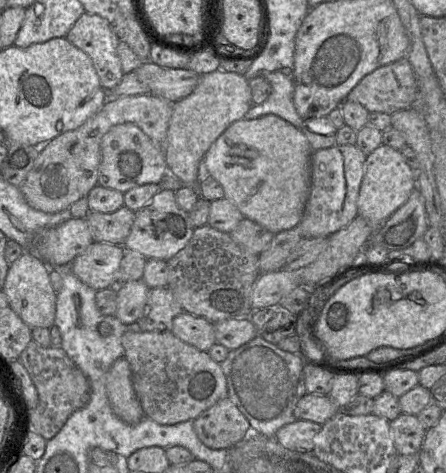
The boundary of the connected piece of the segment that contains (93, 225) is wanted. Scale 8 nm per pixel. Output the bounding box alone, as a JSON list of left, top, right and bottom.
[86,205,135,245]

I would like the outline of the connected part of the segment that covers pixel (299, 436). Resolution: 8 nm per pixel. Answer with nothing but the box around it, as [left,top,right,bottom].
[274,420,322,452]

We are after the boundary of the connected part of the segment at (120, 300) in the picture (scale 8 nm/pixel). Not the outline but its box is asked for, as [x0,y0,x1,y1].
[116,280,150,324]

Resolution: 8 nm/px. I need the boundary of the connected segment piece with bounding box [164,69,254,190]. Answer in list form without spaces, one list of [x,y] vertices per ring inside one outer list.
[[[221,69],[200,75],[199,83],[187,97],[173,103],[173,111],[167,131],[164,153],[169,172],[178,177],[184,186],[199,188],[199,164],[210,146],[235,121],[243,119],[252,107],[252,93],[249,80],[241,74]]]

